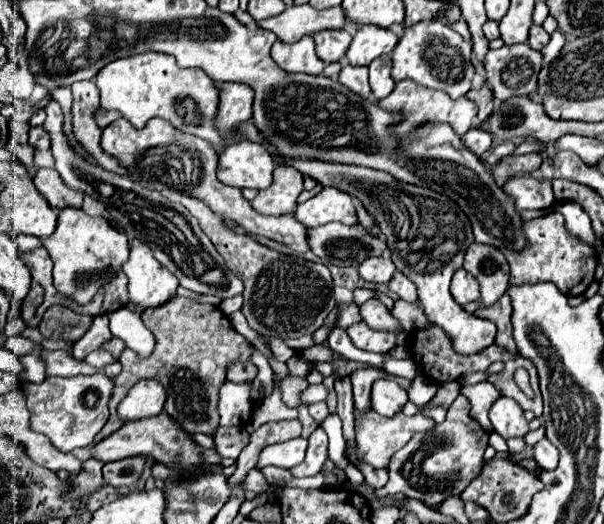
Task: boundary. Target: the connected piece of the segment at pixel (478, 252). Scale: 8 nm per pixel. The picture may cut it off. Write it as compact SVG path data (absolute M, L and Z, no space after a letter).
M474 242L466 250L464 268L478 280L484 306L492 306L508 290L510 268L498 248Z

